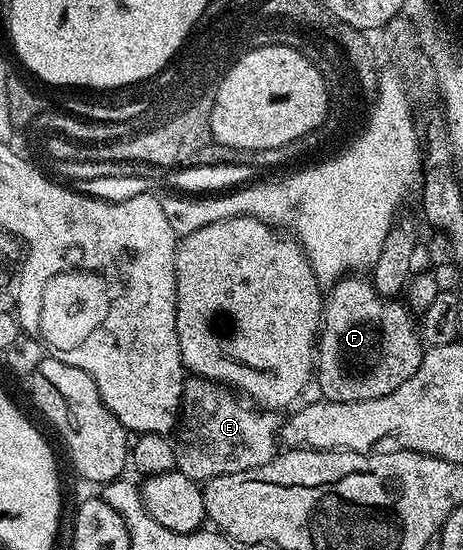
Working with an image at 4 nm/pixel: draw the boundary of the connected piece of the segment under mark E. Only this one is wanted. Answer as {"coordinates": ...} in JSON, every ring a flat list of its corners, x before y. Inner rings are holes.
{"coordinates":[[190,377,181,393,181,413,175,427,177,438,175,437,173,447,177,461,176,470,192,482,204,484,215,476,227,476,235,472,247,472,247,468,259,468,259,464,267,464,278,453,281,424,282,419,274,411,262,410,242,400,228,385,212,378]]}

